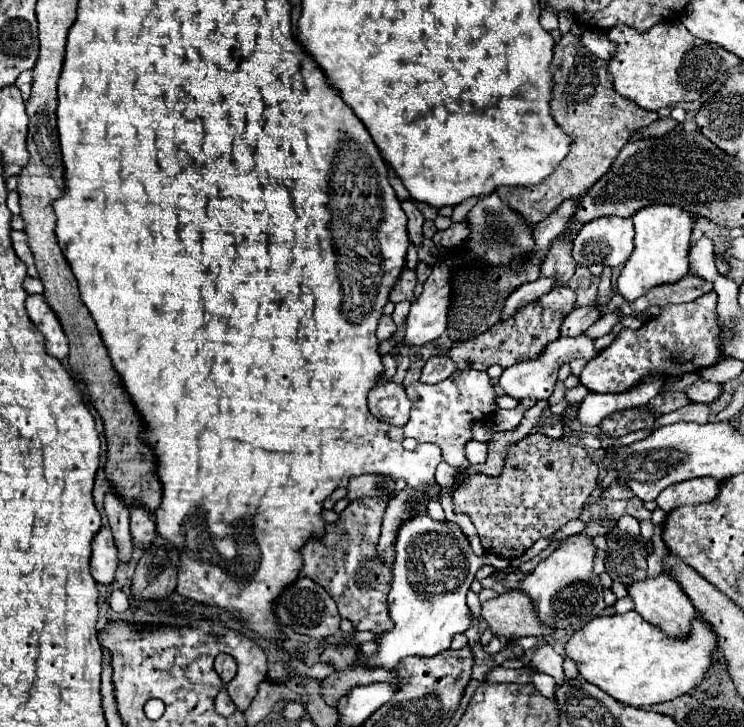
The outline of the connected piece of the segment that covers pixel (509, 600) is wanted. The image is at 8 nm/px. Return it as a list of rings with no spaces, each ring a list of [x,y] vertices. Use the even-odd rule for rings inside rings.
[[[512,589],[504,595],[498,595],[496,599],[486,601],[482,605],[482,617],[494,633],[504,635],[508,641],[516,641],[524,635],[554,635],[552,627],[540,623],[530,597],[520,589]]]

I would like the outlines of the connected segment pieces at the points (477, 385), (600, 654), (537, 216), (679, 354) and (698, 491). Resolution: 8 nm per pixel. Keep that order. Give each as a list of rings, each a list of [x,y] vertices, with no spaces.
[[[454,371],[448,379],[428,385],[414,381],[406,387],[406,395],[412,401],[410,421],[404,425],[404,435],[416,439],[418,443],[434,443],[442,451],[442,459],[456,471],[468,469],[466,443],[472,441],[472,425],[478,421],[488,421],[490,415],[498,411],[496,391],[490,385],[486,371]]]
[[[636,611],[624,615],[594,617],[578,629],[566,643],[566,659],[576,663],[578,673],[612,699],[632,705],[650,707],[662,701],[672,701],[696,687],[714,665],[716,635],[700,617],[692,623],[692,633],[686,641],[668,639],[660,629],[644,621]]]
[[[564,33],[560,43],[556,43],[556,47],[554,47],[552,75],[554,75],[554,89],[556,89],[554,99],[552,99],[552,117],[564,131],[574,135],[574,147],[566,155],[566,159],[556,167],[556,171],[550,173],[542,183],[496,189],[496,193],[502,197],[502,201],[506,205],[510,205],[512,209],[516,209],[530,225],[546,219],[552,211],[556,211],[560,207],[562,201],[584,195],[610,169],[612,161],[618,157],[620,149],[630,141],[632,133],[638,131],[640,127],[648,127],[650,123],[654,123],[658,119],[656,113],[644,111],[642,107],[636,107],[636,103],[628,103],[628,99],[624,99],[622,95],[616,95],[616,91],[612,91],[612,77],[608,75],[608,63],[602,61],[600,57],[596,57],[594,53],[590,53],[580,43],[580,37],[576,37],[572,33]]]
[[[716,293],[694,299],[692,303],[662,307],[662,313],[638,331],[622,329],[610,347],[600,351],[582,371],[580,383],[596,393],[620,393],[632,389],[646,375],[686,375],[712,367],[724,359],[720,351],[724,335],[716,315]]]
[[[712,477],[708,479],[692,479],[692,481],[684,481],[672,487],[666,487],[658,497],[658,509],[662,511],[672,511],[680,505],[696,505],[696,503],[708,503],[718,495],[720,483]]]

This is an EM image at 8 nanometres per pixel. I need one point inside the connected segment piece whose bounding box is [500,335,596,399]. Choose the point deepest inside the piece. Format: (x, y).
(536, 378)

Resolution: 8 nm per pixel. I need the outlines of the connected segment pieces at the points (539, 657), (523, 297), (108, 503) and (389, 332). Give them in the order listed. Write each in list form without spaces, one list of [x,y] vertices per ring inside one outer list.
[[[544,643],[544,645],[540,645],[540,647],[536,649],[536,653],[532,655],[532,659],[530,659],[530,663],[528,663],[526,667],[532,669],[532,671],[542,671],[542,673],[554,677],[556,683],[560,685],[560,683],[564,683],[562,663],[564,663],[564,657],[558,655],[558,653],[552,649],[552,645]]]
[[[538,277],[536,281],[532,283],[526,283],[522,287],[518,287],[504,303],[504,309],[502,309],[502,321],[506,321],[508,317],[512,317],[518,309],[522,309],[524,305],[540,299],[542,295],[550,293],[552,289],[556,287],[556,281],[550,279],[550,277]]]
[[[110,489],[106,493],[106,499],[104,499],[104,511],[108,515],[108,523],[110,523],[110,529],[112,529],[114,545],[118,549],[118,561],[120,563],[128,563],[130,557],[132,557],[132,551],[134,551],[132,537],[130,537],[130,531],[128,531],[128,507]]]
[[[384,315],[384,317],[380,319],[380,323],[378,323],[378,331],[376,331],[378,339],[380,339],[380,341],[388,341],[394,333],[396,333],[396,325],[394,325],[392,317]]]

